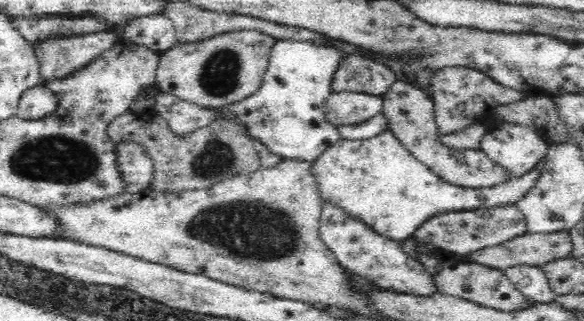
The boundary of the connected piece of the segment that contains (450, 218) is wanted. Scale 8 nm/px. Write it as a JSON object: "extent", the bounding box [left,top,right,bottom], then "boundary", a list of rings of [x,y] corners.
{"extent":[414,206,528,256],"boundary":[[[512,206],[494,207],[494,209],[484,208],[483,210],[468,212],[448,211],[447,214],[438,215],[422,223],[416,229],[414,237],[443,252],[452,252],[461,256],[499,246],[526,234],[528,234],[526,218],[516,206]]]}

